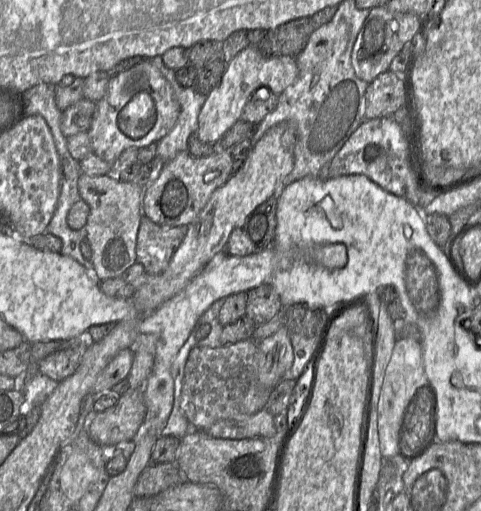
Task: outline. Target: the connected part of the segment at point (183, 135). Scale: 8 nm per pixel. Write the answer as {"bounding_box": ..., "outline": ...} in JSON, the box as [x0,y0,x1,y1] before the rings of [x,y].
{"bounding_box":[146,57,206,162],"outline":[[[162,57],[146,59],[169,82],[179,104],[178,119],[172,130],[156,143],[156,157],[167,162],[181,152],[188,151],[189,139],[198,127],[198,116],[206,97],[192,88],[184,88],[178,84],[175,71],[167,68]]]}

